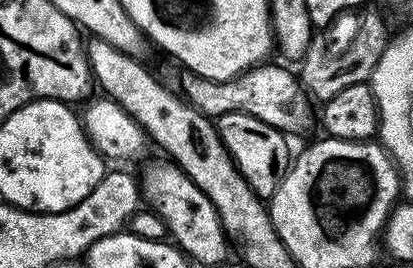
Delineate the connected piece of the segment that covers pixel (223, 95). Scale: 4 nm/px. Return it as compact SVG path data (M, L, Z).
M265 62L250 67L234 79L219 83L199 78L192 72L182 73L182 93L190 105L196 106L208 117L216 117L234 108L259 118L287 136L303 134L314 122L315 108L313 112L312 101L294 73L292 75L287 69L271 63Z

